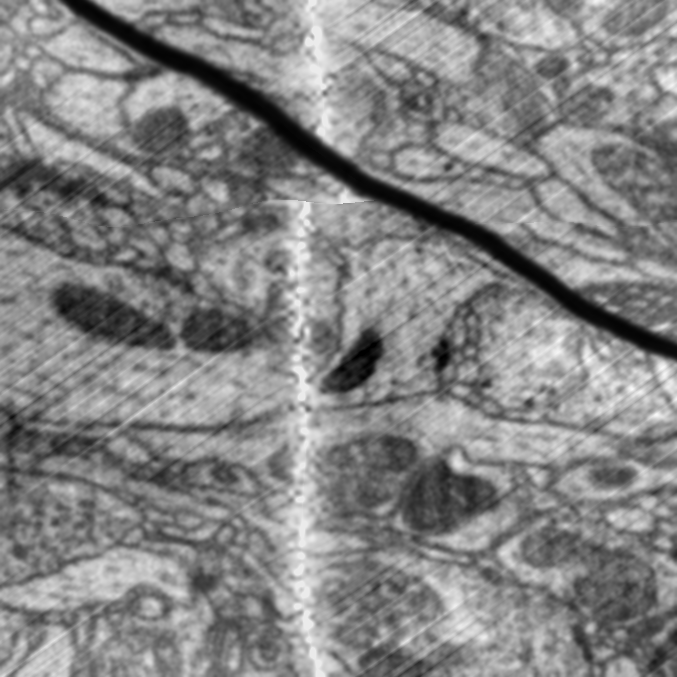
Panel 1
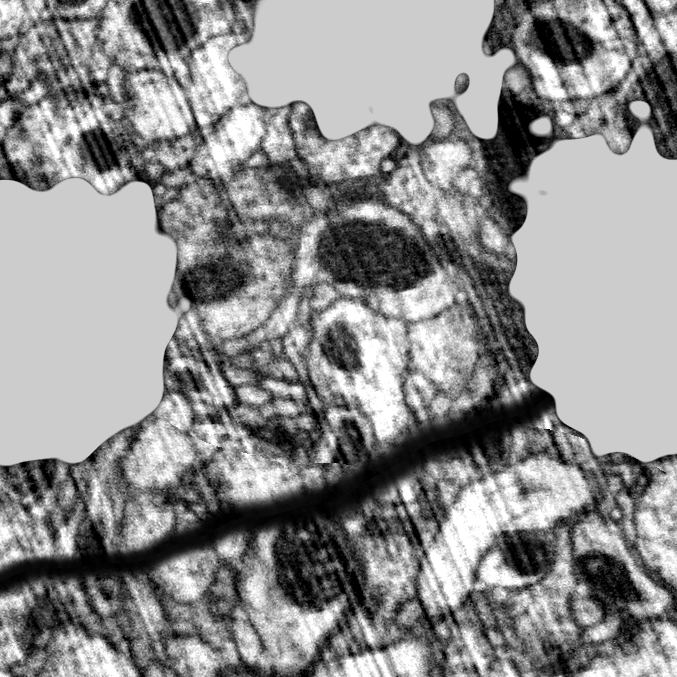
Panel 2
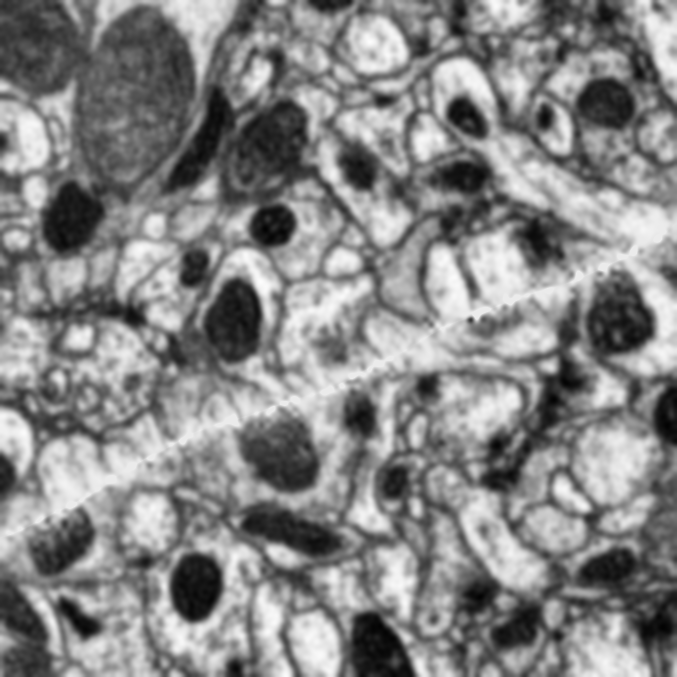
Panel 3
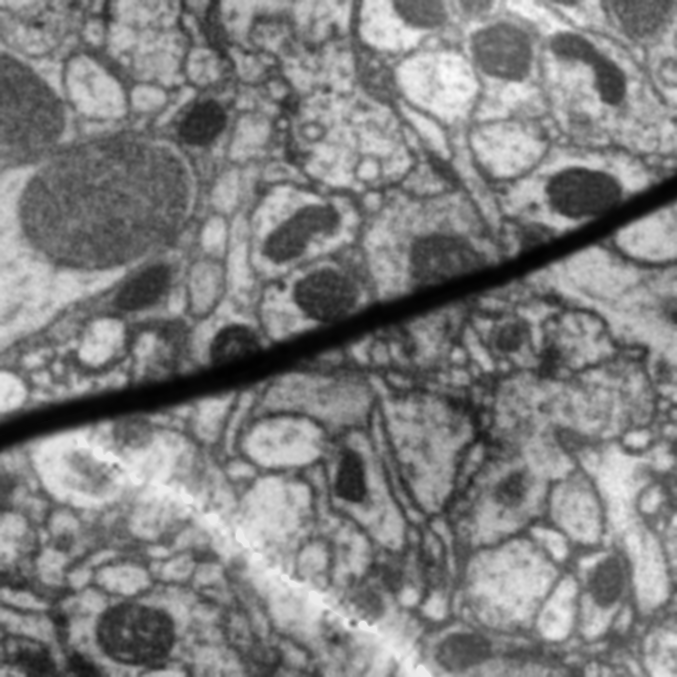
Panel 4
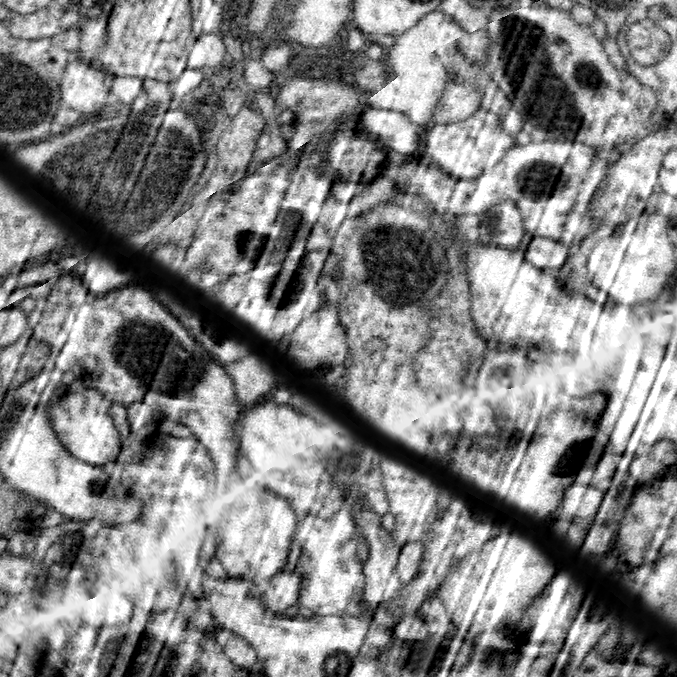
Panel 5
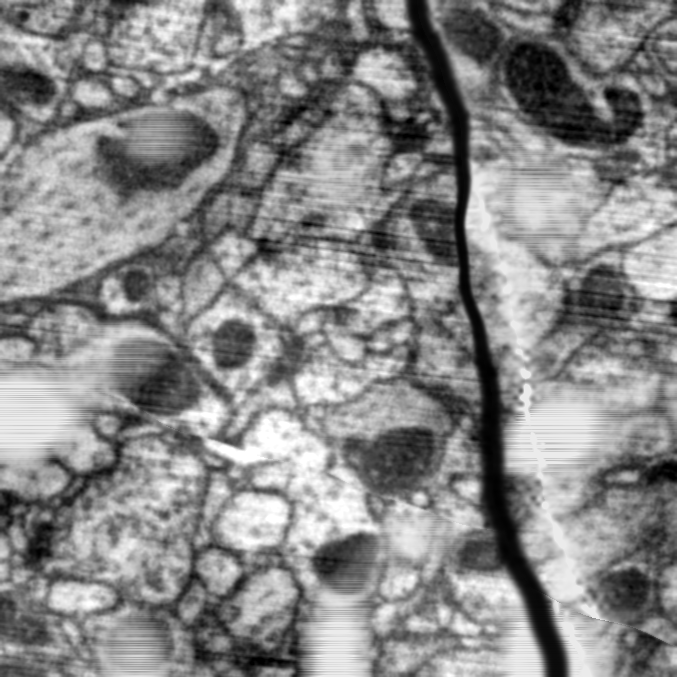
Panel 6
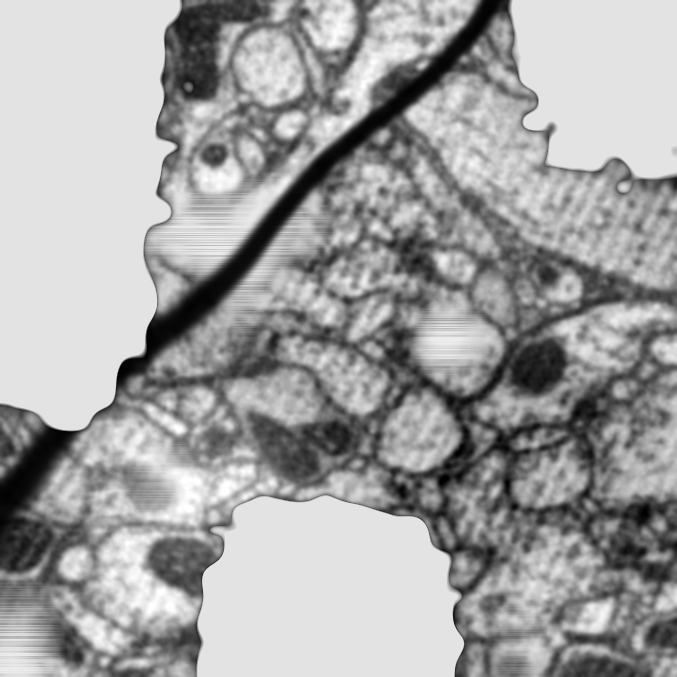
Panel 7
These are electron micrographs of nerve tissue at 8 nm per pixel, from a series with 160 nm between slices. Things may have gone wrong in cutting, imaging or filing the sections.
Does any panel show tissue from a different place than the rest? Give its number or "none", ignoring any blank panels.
1

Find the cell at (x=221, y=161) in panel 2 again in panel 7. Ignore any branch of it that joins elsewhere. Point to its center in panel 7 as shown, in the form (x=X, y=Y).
(x=288, y=128)

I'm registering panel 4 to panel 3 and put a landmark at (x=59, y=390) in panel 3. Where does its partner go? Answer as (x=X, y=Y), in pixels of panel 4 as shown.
(x=358, y=85)

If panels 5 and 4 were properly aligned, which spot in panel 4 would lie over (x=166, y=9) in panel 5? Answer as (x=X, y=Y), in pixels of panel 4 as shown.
(x=169, y=25)

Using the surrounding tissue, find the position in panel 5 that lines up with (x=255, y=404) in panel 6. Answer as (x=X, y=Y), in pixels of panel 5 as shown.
(x=245, y=384)

